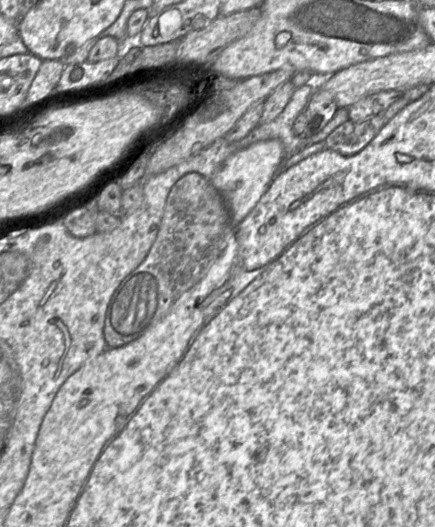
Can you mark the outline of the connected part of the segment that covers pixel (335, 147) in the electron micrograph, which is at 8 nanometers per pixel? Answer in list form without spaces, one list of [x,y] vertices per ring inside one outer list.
[[[384,113],[374,115],[361,122],[348,120],[326,138],[326,149],[345,156],[357,154],[376,137],[386,123]]]

